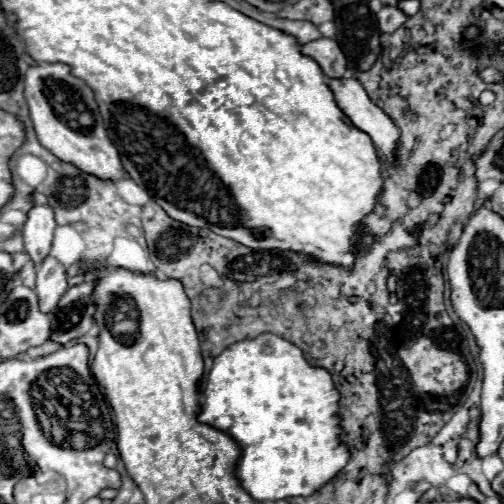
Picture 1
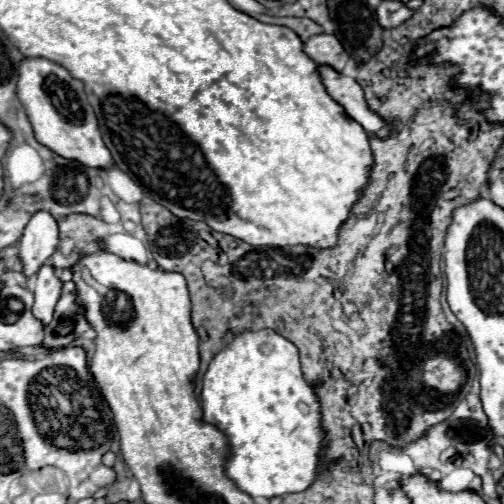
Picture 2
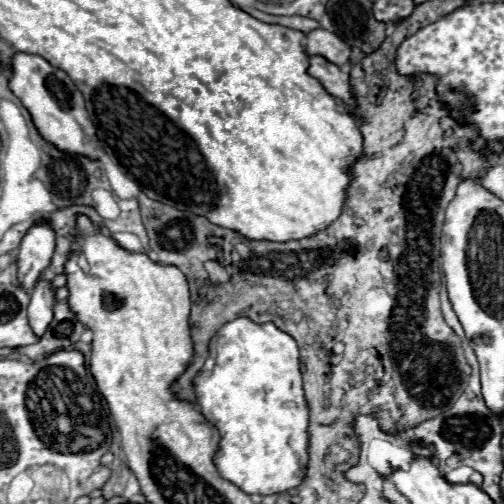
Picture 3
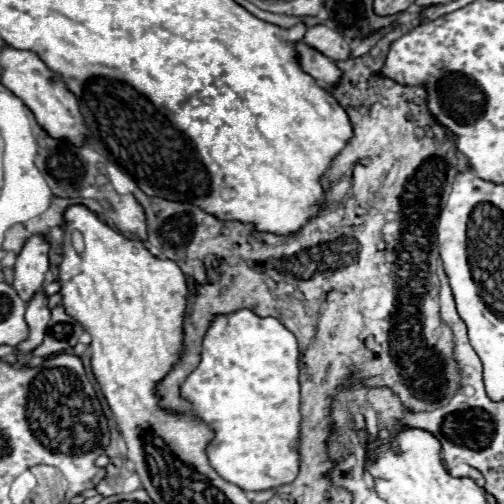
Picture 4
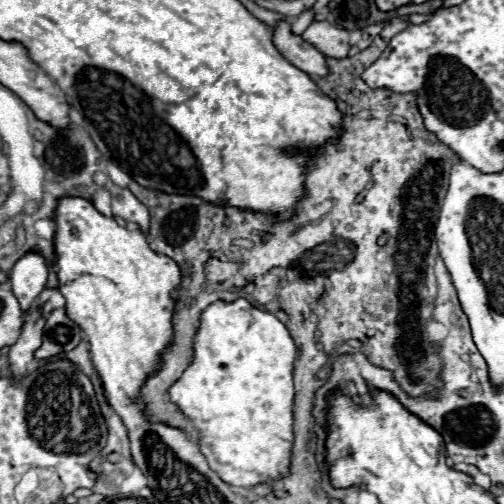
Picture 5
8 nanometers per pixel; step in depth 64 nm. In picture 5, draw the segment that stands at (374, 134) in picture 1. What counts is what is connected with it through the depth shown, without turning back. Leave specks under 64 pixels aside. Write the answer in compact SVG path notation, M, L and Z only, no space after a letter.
M280 20L276 24L276 28L272 30L272 42L276 50L302 72L310 76L312 74L320 76L320 72L324 72L324 56L312 44L308 44L302 36L292 34L290 22Z

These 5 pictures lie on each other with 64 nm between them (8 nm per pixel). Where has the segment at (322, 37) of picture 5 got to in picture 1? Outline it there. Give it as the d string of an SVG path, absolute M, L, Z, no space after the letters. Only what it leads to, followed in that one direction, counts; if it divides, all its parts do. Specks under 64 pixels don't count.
M332 38L312 40L312 42L302 46L302 52L306 56L314 58L328 78L342 78L344 76L348 60L346 60L346 56L340 50L336 40L332 40Z

